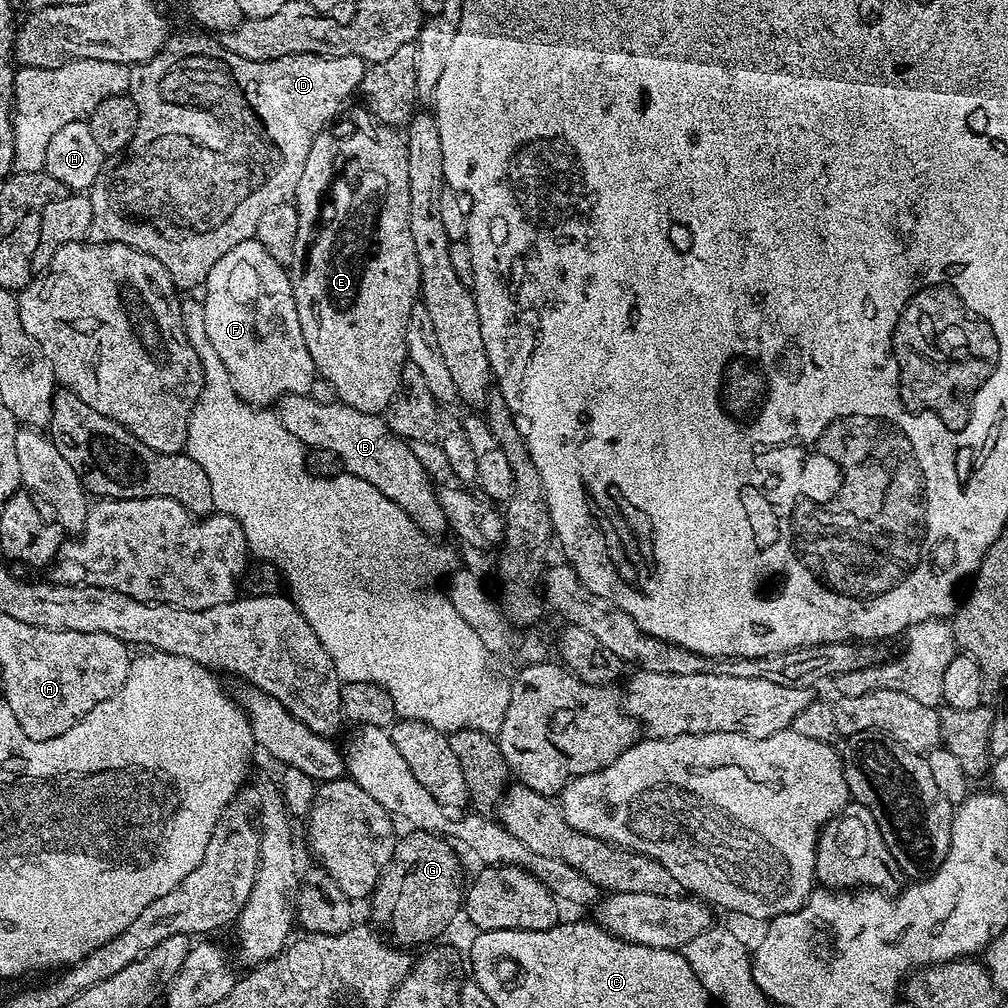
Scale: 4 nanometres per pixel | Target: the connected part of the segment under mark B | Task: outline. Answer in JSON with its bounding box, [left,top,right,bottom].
[278,394,449,534]

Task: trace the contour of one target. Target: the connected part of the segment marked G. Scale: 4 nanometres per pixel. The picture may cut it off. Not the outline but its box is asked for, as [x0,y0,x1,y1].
[370,830,461,945]

